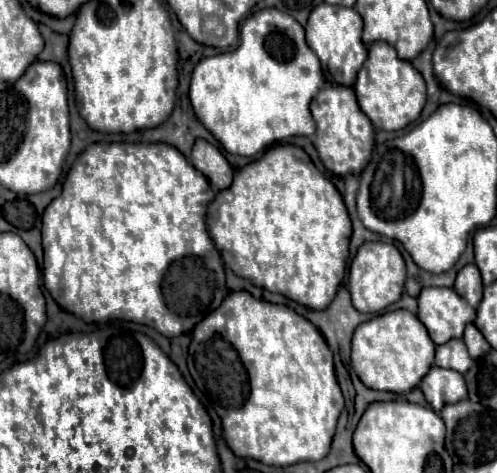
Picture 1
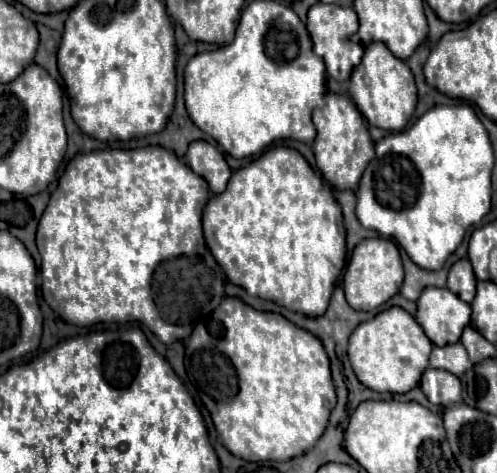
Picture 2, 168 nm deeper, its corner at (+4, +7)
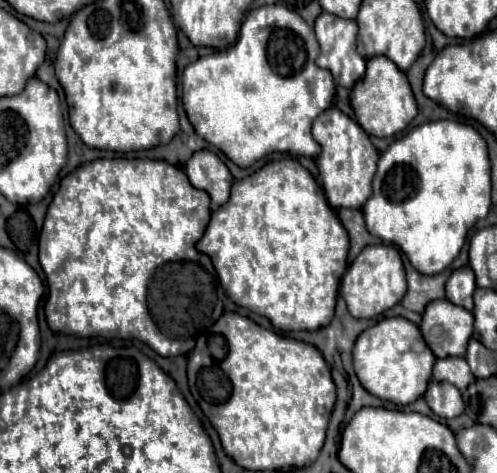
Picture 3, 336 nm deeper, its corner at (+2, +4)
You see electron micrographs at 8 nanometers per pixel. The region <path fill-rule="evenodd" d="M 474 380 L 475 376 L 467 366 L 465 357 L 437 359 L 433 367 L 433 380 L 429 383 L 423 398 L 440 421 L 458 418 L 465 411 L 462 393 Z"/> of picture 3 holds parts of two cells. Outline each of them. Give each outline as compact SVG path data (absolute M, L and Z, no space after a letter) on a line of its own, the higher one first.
M446 357L437 359L433 367L433 381L447 382L456 386L461 393L475 380L465 357Z
M431 380L423 398L440 421L458 418L465 411L463 394L451 383Z

